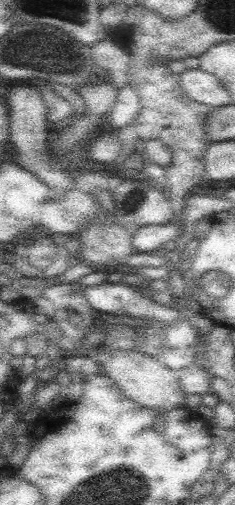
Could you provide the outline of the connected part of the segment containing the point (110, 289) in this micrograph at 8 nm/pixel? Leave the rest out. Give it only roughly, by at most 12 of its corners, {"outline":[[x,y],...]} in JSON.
{"outline":[[127,284],[85,288],[93,310],[145,316],[171,326],[179,308],[163,308]]}

